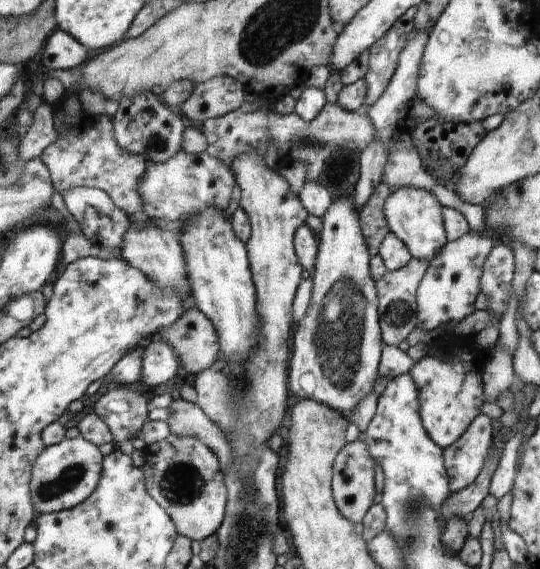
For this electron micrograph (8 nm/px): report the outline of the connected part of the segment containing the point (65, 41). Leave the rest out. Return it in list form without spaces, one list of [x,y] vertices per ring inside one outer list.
[[[59,29],[49,38],[42,53],[42,65],[46,70],[70,70],[82,67],[91,55],[76,38]]]

